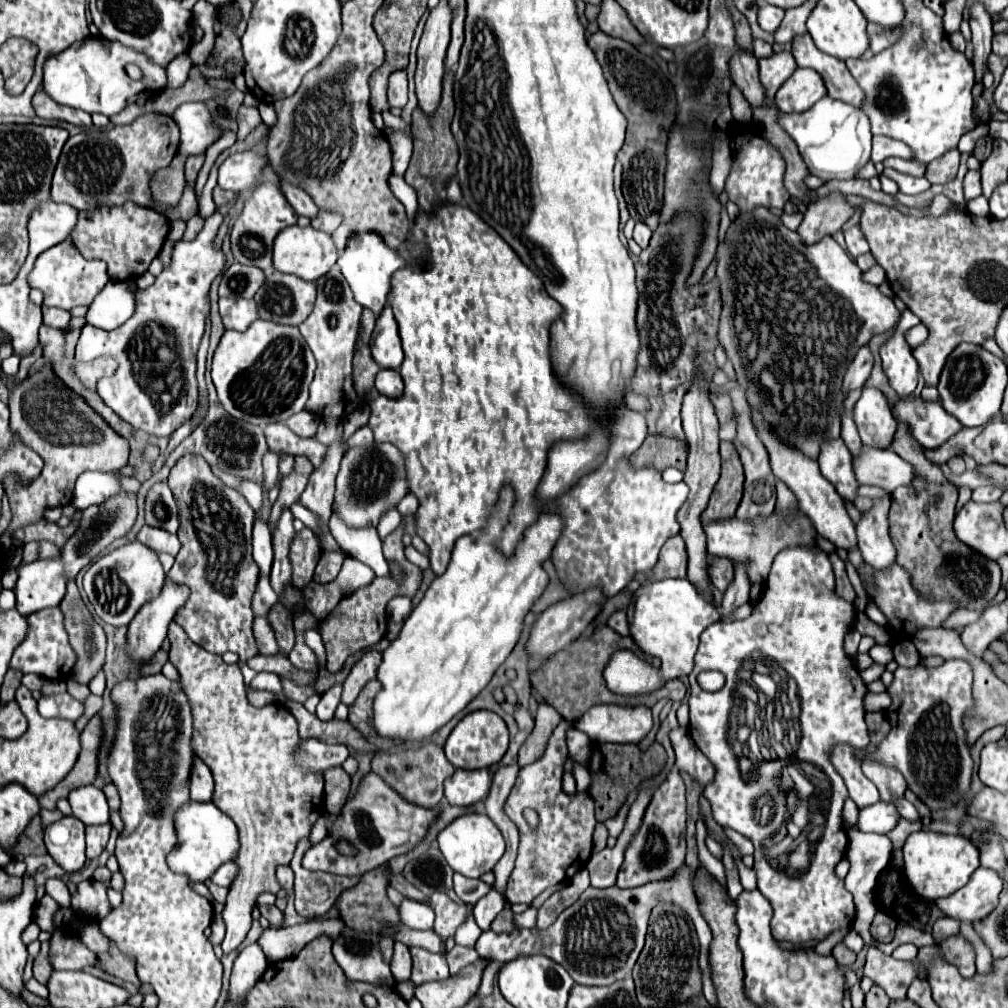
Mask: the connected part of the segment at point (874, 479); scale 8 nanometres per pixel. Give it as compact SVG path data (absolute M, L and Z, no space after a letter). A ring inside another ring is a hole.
M863 444L859 454L853 456L853 470L859 484L879 486L887 492L893 492L915 478L915 468L899 458L891 448L879 450L867 444Z

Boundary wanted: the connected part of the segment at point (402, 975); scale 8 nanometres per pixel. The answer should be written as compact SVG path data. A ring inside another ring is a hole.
M395 942L395 952L393 952L393 958L391 958L391 972L393 972L397 982L409 980L409 976L411 976L411 952L409 952L409 946L405 946L401 942Z

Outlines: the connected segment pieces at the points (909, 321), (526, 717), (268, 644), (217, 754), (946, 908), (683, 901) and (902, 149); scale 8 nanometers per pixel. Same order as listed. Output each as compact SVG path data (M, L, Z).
M909 309L904 310L897 323L895 334L881 346L879 354L883 360L883 370L889 378L891 388L899 398L909 396L919 382L919 366L905 340L905 332L920 323L919 318Z
M517 704L517 712L513 714L513 718L517 720L517 724L519 724L519 728L521 728L521 730L527 730L527 734L531 734L531 732L533 732L535 722L533 722L533 718L531 718L529 710L525 710L521 704Z
M269 614L255 616L253 632L255 632L257 644L259 644L259 654L277 654L279 646L275 642L275 634L273 634L273 628L269 624Z
M169 624L169 660L179 670L183 690L191 700L193 708L193 750L195 754L211 768L215 780L213 804L219 806L239 828L239 854L235 862L239 864L239 874L229 888L227 902L223 908L223 920L227 926L225 940L221 944L223 952L233 952L247 936L251 928L251 910L257 902L257 896L263 892L277 894L281 884L275 878L275 868L279 864L289 864L295 852L295 846L301 838L307 838L317 818L323 814L323 774L303 772L293 764L293 750L299 744L297 720L287 712L287 706L267 704L263 708L255 708L245 698L245 686L241 680L241 670L237 664L225 664L221 656L211 654L189 640L189 636L179 628L179 624Z
M979 868L971 880L947 898L939 898L935 904L949 916L959 922L977 922L991 914L999 904L1003 892L1003 878L991 868Z
M683 864L665 882L663 880L651 882L651 884L643 884L639 888L627 888L627 890L621 890L617 886L603 888L603 890L589 886L579 896L579 900L575 904L571 904L569 908L565 908L559 914L557 922L553 926L549 926L547 930L537 930L537 928L521 928L519 930L519 928L515 928L515 930L505 932L505 934L497 934L493 930L487 930L479 936L475 950L487 962L507 962L507 960L513 960L515 956L537 954L537 942L539 942L539 954L549 956L551 960L561 964L577 984L607 986L607 984L623 980L625 976L631 974L631 970L639 958L639 952L643 950L651 908L657 904L657 900L667 900L667 902L679 904L693 920L693 926L699 944L701 944L698 964L701 968L701 974L703 974L703 996L711 1006L715 1006L717 992L715 992L713 972L711 972L711 964L709 964L709 946L711 946L713 934L711 934L711 928L705 922L705 918L701 916L693 882L695 880L693 880L687 864Z
M873 136L871 160L873 162L883 162L883 160L891 156L905 158L905 160L913 158L907 144L903 144L899 140L891 140L887 136Z

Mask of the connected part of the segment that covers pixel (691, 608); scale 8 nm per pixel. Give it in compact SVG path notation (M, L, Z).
M669 578L659 580L653 584L643 584L633 602L627 608L627 618L631 626L631 636L635 644L651 656L661 658L661 670L667 672L667 678L681 678L687 676L695 666L695 652L699 646L701 632L709 626L719 622L719 608L709 602L695 584L687 578Z

